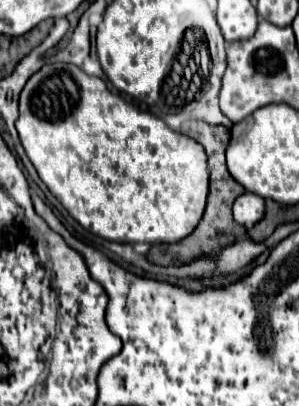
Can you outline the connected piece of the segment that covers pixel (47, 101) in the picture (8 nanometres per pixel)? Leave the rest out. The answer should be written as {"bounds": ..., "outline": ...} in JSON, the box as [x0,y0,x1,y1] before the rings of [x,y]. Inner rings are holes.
{"bounds":[16,63,208,243],"outline":[[[50,63],[44,65],[40,71],[36,71],[28,83],[24,85],[20,93],[20,117],[16,121],[16,129],[20,135],[20,141],[26,149],[26,155],[34,163],[40,179],[46,183],[46,187],[52,191],[52,195],[66,207],[66,211],[84,227],[92,229],[94,235],[104,237],[108,241],[116,243],[174,243],[178,239],[184,239],[192,229],[196,229],[198,221],[202,219],[202,213],[206,209],[206,197],[208,197],[208,165],[206,165],[206,151],[200,143],[194,139],[172,131],[160,117],[150,115],[146,111],[140,111],[138,107],[126,103],[120,95],[112,95],[106,87],[106,83],[100,77],[86,75],[80,67],[70,63]]]}

